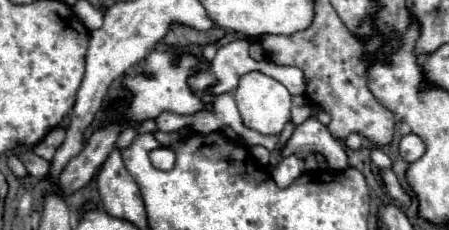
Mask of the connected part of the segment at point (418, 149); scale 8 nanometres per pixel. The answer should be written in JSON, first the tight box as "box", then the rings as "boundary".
{"box":[400,134,426,162],"boundary":[[[408,134],[400,140],[400,156],[406,162],[416,162],[424,154],[424,150],[426,150],[426,146],[416,134]]]}

